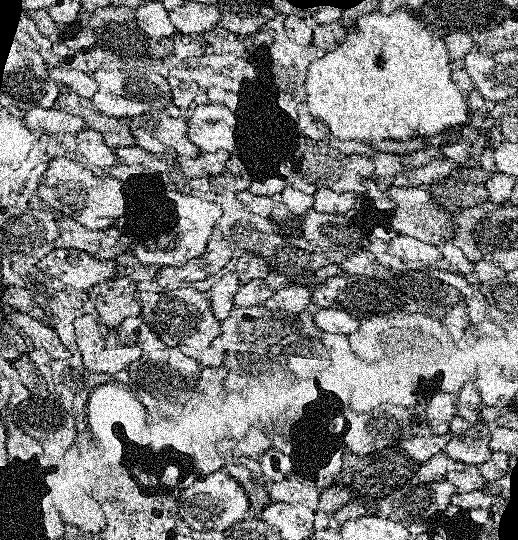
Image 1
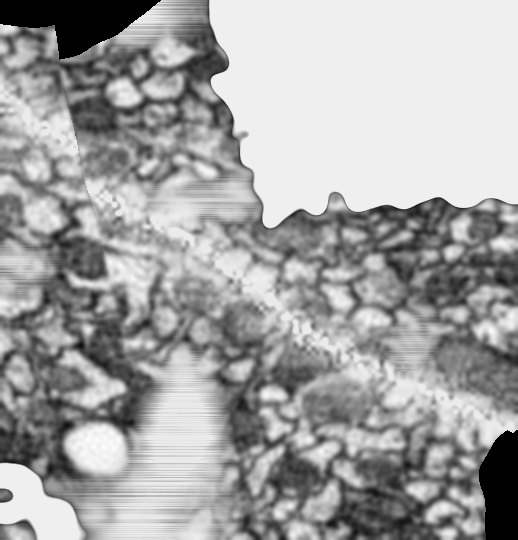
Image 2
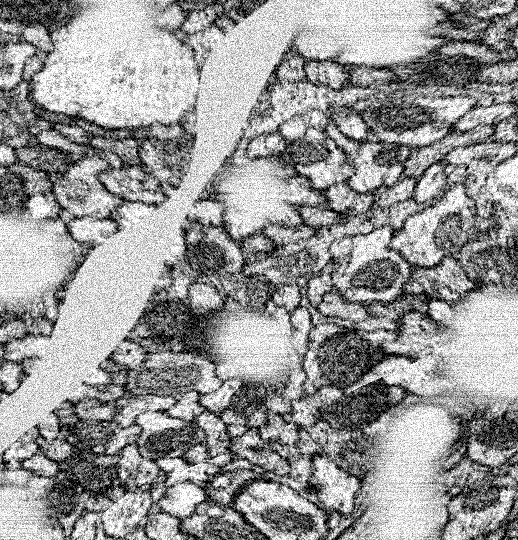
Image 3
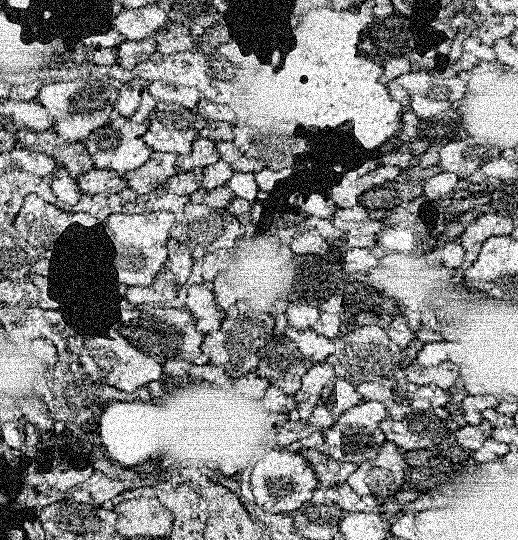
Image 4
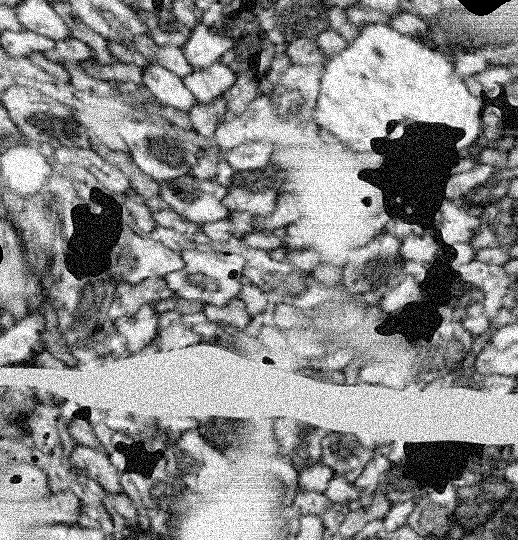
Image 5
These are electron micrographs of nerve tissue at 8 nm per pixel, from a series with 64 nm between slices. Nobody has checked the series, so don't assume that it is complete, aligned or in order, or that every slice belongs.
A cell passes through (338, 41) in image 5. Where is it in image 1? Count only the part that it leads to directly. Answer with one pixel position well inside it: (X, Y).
(327, 36)

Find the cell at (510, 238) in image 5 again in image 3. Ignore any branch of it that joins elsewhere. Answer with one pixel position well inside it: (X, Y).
(40, 203)

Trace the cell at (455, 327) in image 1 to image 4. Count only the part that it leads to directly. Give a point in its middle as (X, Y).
(399, 334)

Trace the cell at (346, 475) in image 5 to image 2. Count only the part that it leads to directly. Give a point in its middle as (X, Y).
(242, 440)

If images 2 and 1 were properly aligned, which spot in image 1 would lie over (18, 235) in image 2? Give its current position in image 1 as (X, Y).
(88, 221)

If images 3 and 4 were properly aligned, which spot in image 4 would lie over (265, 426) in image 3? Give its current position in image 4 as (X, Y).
(254, 384)

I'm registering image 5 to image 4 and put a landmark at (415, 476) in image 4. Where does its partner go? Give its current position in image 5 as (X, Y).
(459, 511)

